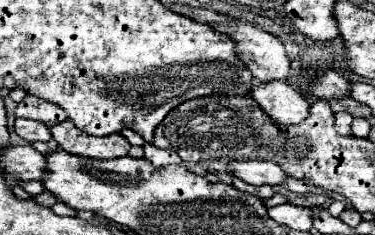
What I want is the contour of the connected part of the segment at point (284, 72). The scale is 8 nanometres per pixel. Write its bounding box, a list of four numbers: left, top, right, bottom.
[196,20,290,82]

